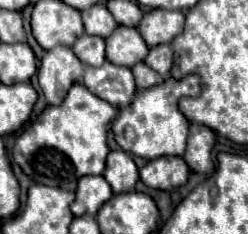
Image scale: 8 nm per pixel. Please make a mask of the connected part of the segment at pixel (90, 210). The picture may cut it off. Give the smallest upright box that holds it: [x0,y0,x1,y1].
[70,176,112,216]

